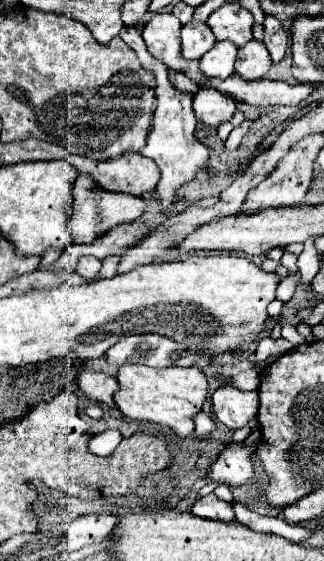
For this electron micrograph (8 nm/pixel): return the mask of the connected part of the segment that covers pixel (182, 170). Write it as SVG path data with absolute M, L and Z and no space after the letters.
M167 79L157 81L155 87L155 99L157 99L157 109L155 109L155 119L153 119L153 127L151 133L147 137L147 145L141 149L141 155L151 157L157 167L161 169L161 179L157 185L157 197L161 201L161 209L179 213L177 209L173 209L173 203L177 201L177 191L183 183L191 181L197 171L201 167L207 165L209 159L209 149L195 137L195 115L193 115L193 107L191 107L191 93L187 91L179 91L177 87L173 87Z

